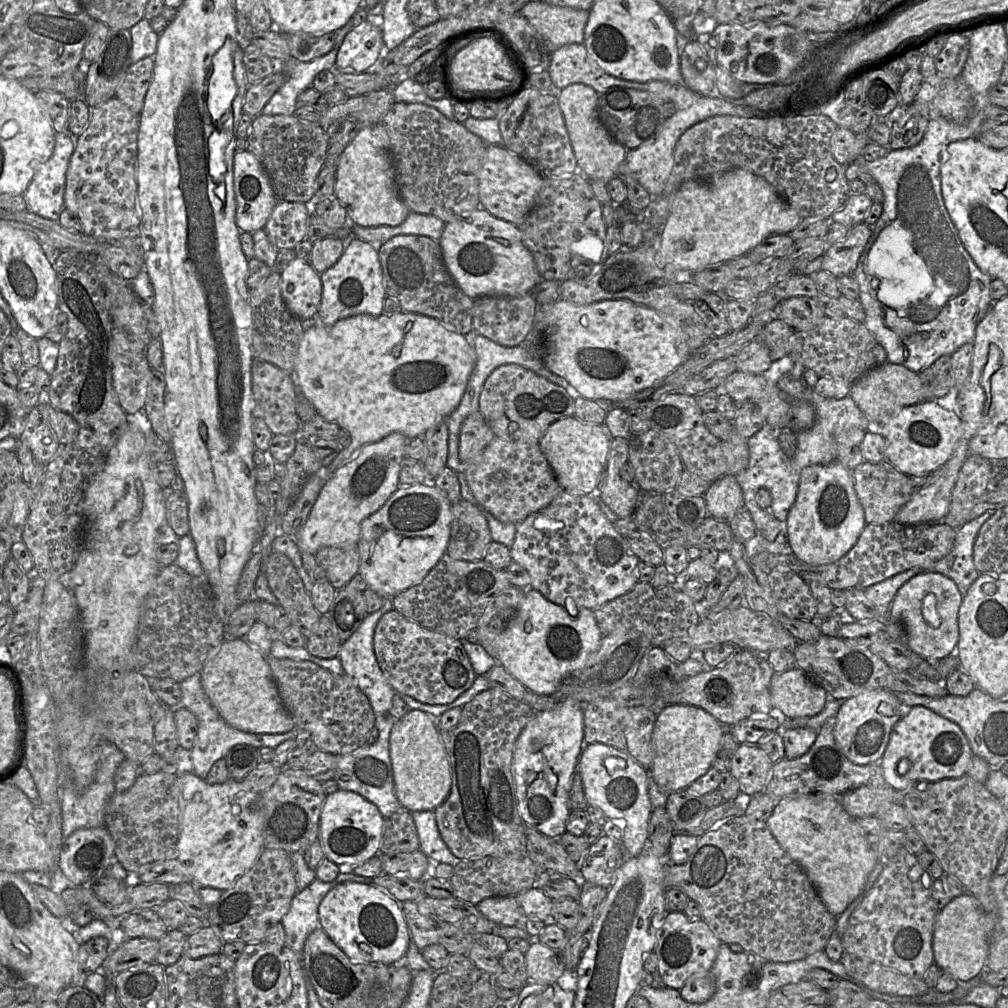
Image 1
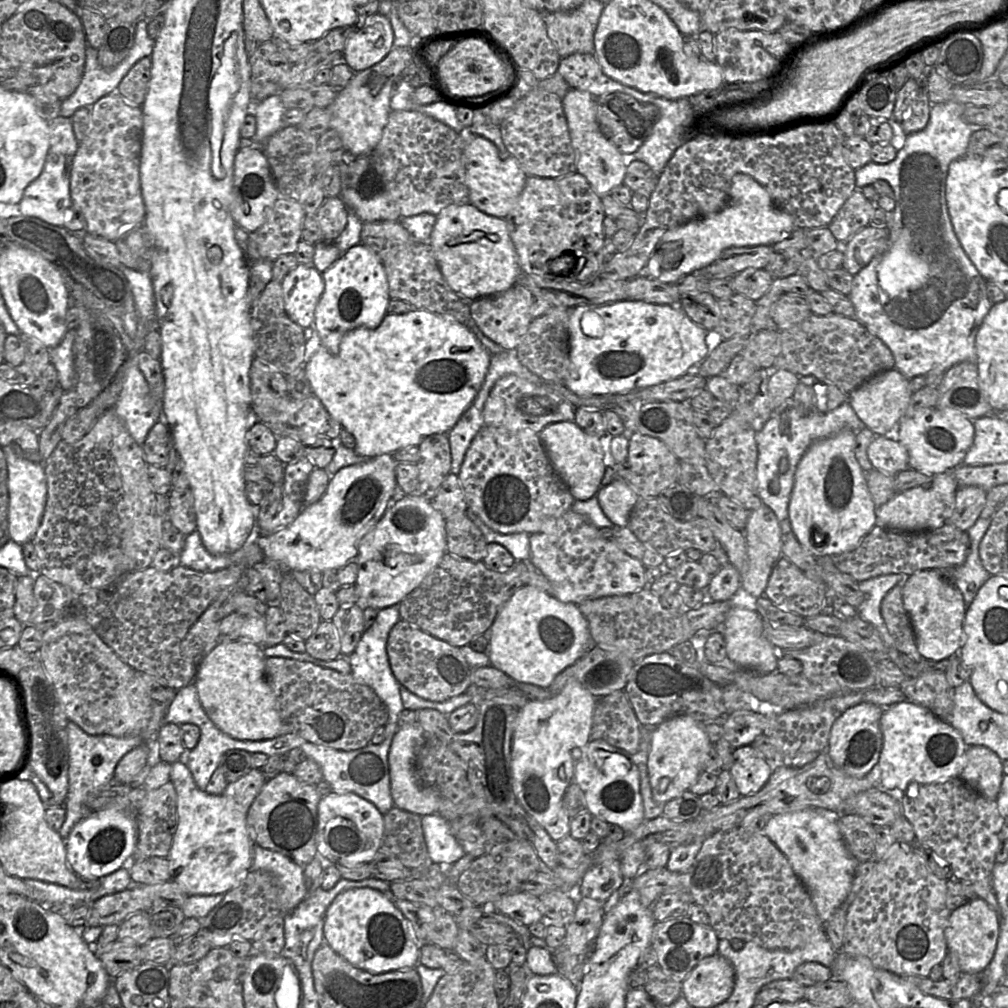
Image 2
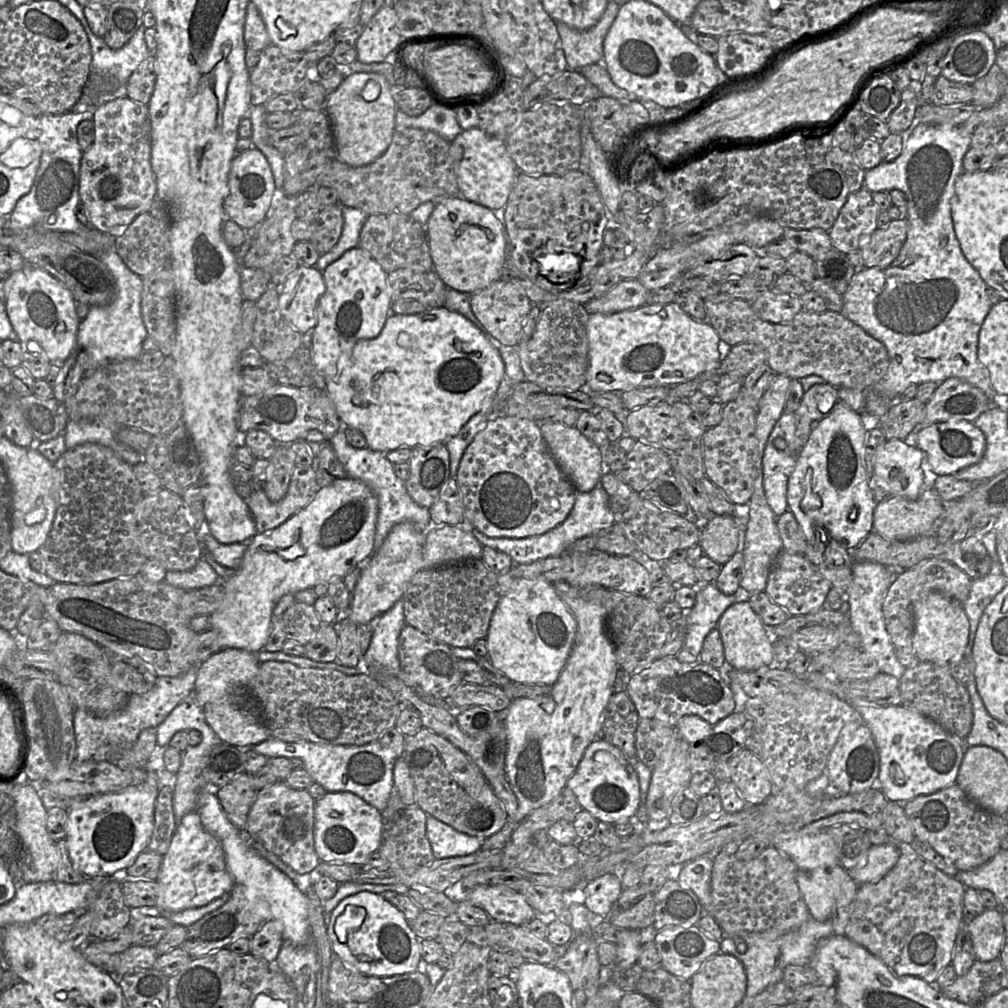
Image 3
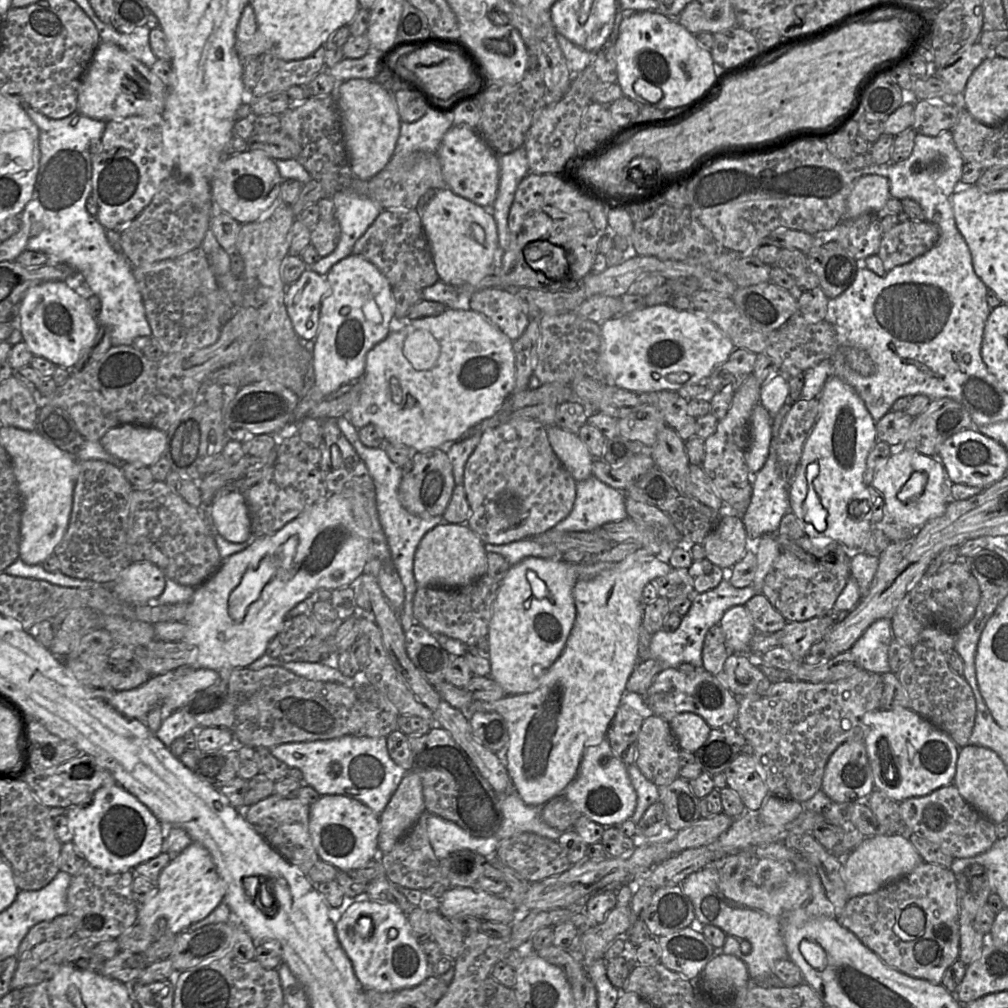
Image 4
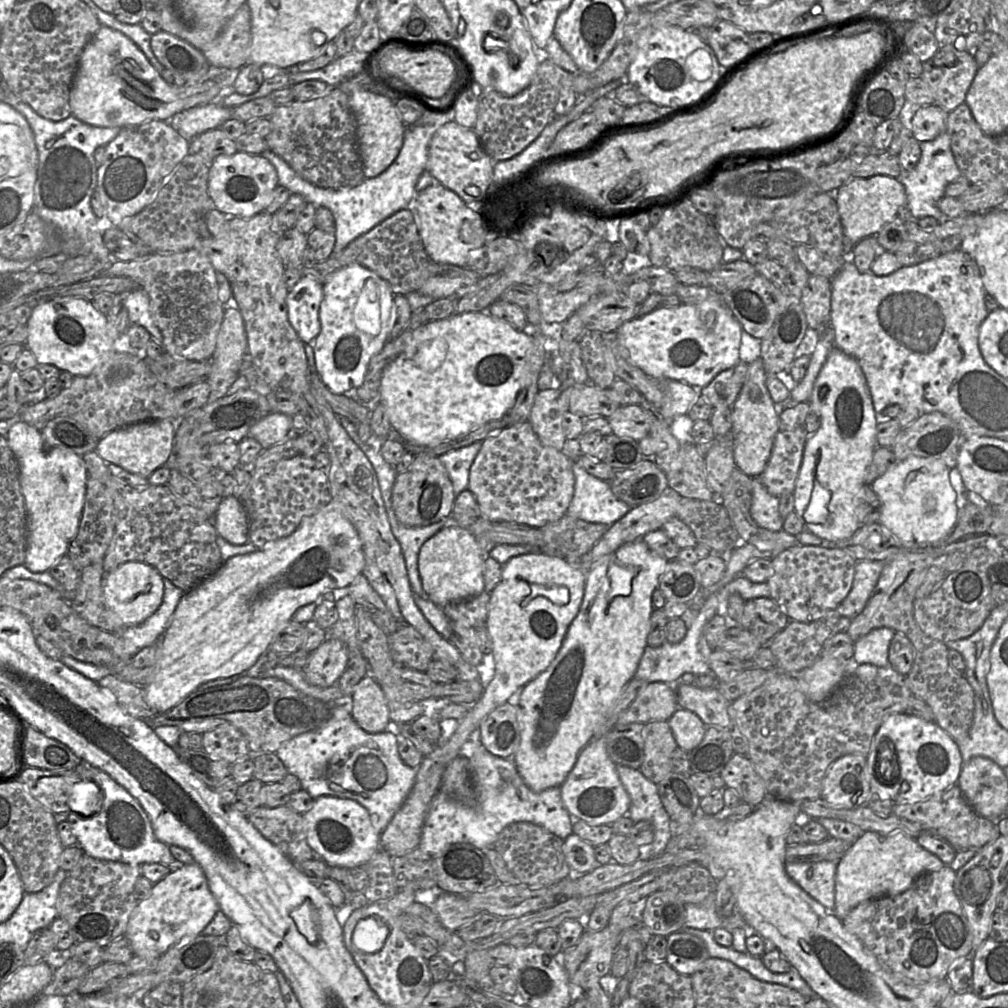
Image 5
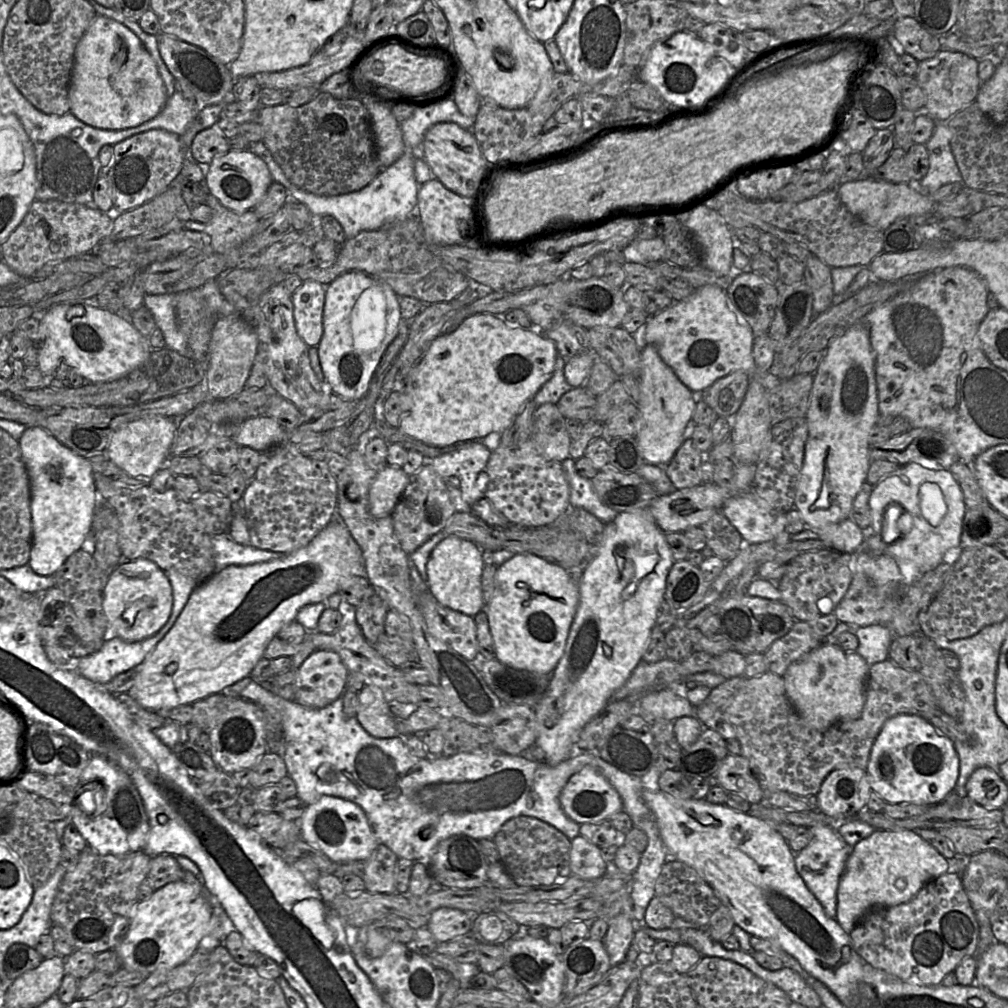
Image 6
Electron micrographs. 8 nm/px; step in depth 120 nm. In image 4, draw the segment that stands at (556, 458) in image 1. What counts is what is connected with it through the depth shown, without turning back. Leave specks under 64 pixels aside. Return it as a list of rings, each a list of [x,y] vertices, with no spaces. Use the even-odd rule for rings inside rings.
[[[553,425],[547,427],[547,437],[560,463],[576,482],[592,475],[594,457],[578,434]]]

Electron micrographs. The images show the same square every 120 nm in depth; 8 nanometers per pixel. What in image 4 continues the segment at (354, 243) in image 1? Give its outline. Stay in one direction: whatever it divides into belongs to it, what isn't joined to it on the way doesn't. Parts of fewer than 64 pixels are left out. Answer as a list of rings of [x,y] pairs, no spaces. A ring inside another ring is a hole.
[[[352,253],[334,264],[325,279],[329,291],[321,303],[319,329],[312,354],[315,383],[295,408],[295,423],[308,417],[312,404],[341,386],[361,379],[367,353],[388,336],[390,321],[395,316],[392,286],[382,272],[364,257]]]

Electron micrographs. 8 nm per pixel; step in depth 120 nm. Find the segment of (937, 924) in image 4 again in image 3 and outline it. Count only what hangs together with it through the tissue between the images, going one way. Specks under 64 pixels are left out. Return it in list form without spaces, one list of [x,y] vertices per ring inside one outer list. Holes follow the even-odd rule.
[[[899,845],[900,855],[894,867],[879,881],[858,885],[851,903],[845,935],[866,948],[898,976],[911,975],[936,985],[940,971],[951,964],[956,935],[962,920],[965,886],[921,858],[908,845]]]

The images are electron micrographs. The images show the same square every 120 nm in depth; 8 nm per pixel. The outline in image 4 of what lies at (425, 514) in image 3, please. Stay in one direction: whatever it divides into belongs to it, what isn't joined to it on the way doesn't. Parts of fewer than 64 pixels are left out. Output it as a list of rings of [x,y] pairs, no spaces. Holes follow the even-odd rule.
[[[344,416],[339,417],[336,420],[339,429],[364,461],[373,479],[376,490],[376,504],[379,521],[387,538],[392,561],[404,585],[405,598],[407,598],[407,601],[413,601],[414,594],[418,588],[414,576],[414,557],[417,547],[428,531],[446,521],[443,519],[442,515],[421,517],[406,510],[398,497],[398,489],[403,474],[397,464],[390,460],[384,448],[370,448],[365,446],[359,439],[358,429]]]

